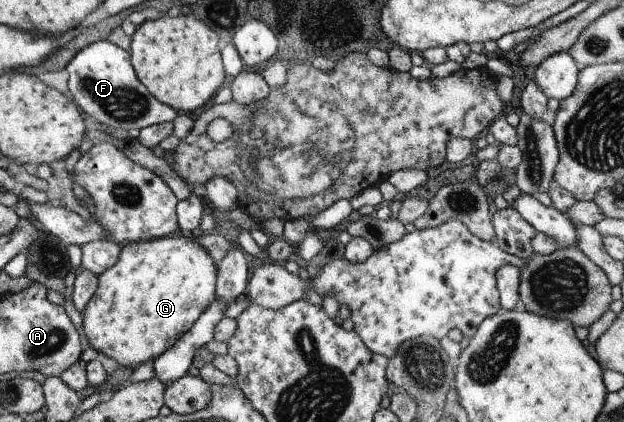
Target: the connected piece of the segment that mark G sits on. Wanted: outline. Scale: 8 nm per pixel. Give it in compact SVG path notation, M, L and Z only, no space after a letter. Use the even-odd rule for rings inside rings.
M186 233L123 245L113 267L99 277L99 287L82 311L82 328L90 347L123 367L138 366L157 359L191 329L216 295L217 266L206 252Z

